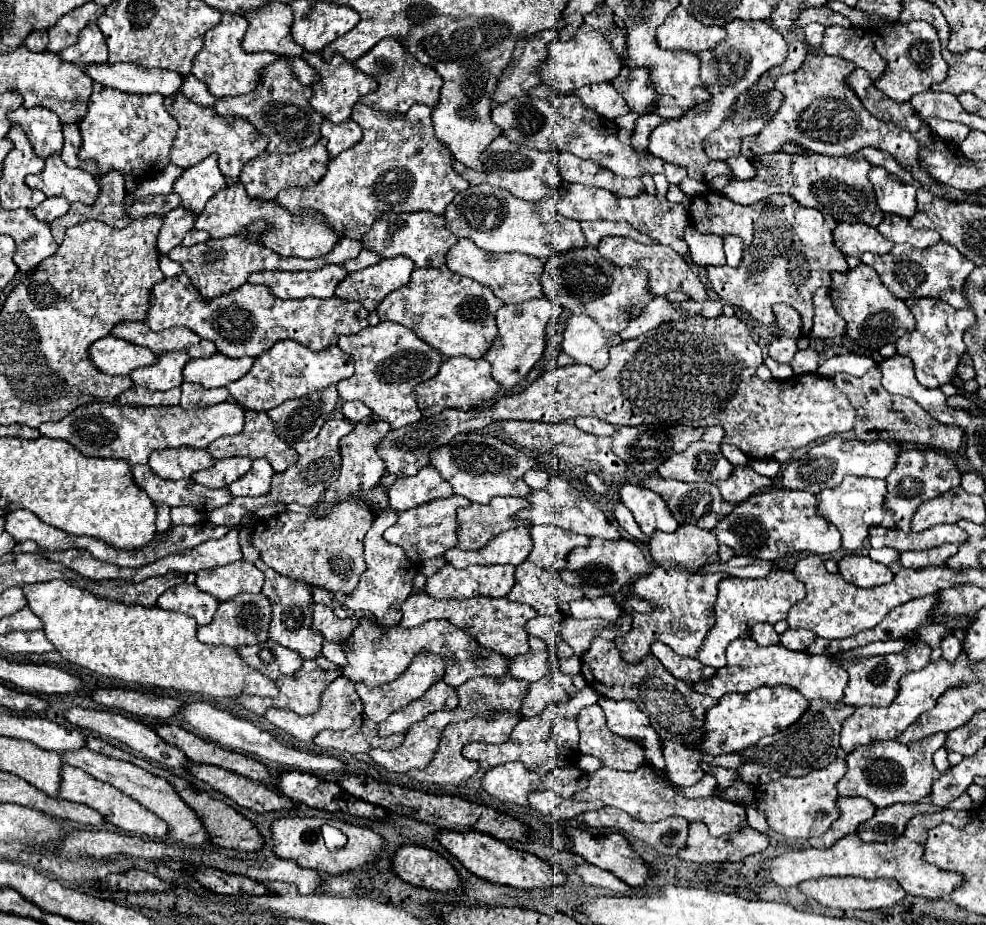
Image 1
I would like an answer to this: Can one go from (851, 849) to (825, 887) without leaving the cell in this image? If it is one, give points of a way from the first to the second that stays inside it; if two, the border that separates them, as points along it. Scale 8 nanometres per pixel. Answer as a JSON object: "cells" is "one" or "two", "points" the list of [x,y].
{"cells":"two","points":[[799,885],[799,883],[809,879],[820,879],[821,877],[828,876],[853,876],[870,880],[891,878],[897,880],[897,883],[908,894]]}

